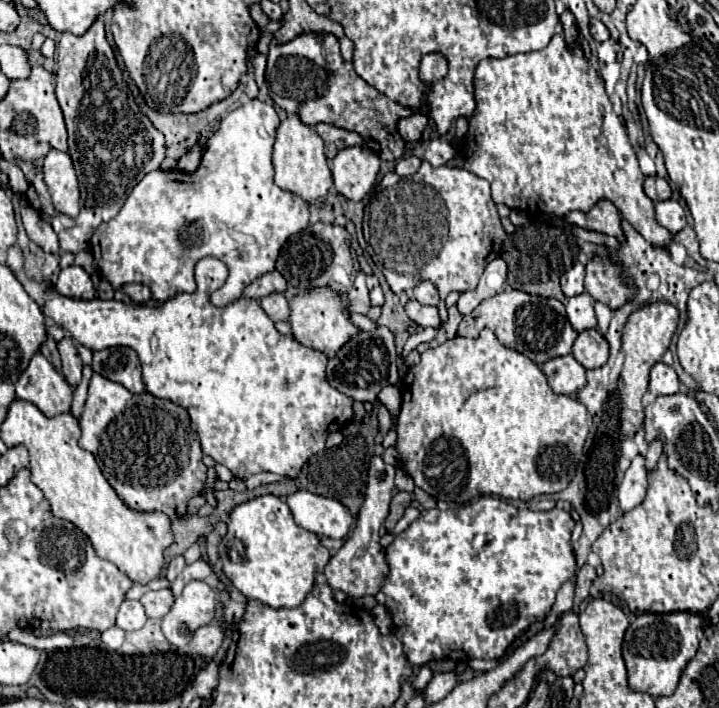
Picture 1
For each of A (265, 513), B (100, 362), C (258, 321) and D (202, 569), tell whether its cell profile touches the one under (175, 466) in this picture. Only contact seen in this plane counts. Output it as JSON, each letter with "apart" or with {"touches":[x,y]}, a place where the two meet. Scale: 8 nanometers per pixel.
{"A":"apart","B":{"touches":[117,382]},"C":{"touches":[185,410]},"D":"apart"}

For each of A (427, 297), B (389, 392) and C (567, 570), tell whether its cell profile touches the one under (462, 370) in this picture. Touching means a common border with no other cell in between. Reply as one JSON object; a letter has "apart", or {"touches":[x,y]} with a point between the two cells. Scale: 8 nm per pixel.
{"A":"apart","B":{"touches":[401,399]},"C":{"touches":[499,496]}}

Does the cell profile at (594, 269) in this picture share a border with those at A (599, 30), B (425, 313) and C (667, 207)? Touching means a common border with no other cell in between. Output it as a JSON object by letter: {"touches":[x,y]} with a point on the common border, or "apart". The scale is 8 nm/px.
{"A":"apart","B":"apart","C":"apart"}

